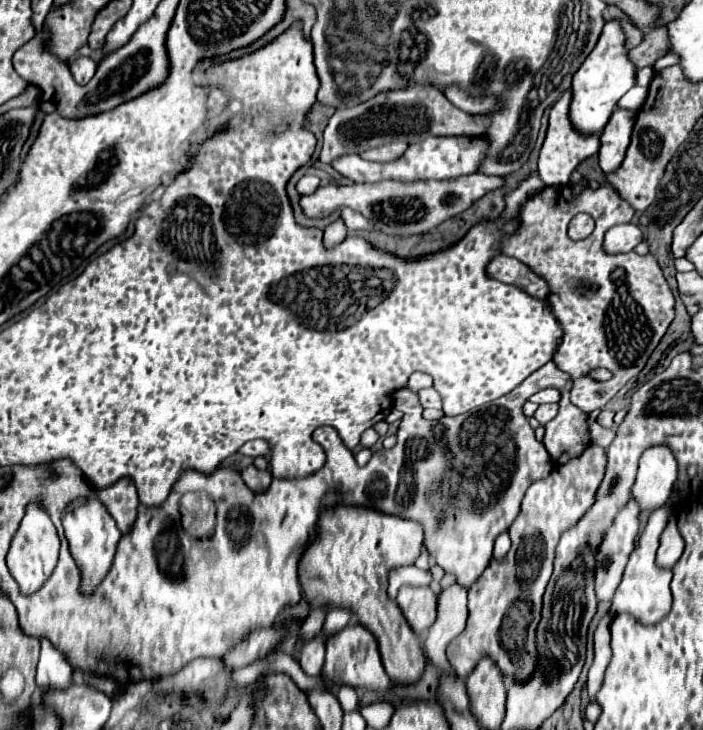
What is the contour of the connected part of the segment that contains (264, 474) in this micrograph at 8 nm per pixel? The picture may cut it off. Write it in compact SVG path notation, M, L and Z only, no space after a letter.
M248 465L244 471L242 471L242 479L246 481L246 485L252 489L252 491L264 491L268 485L270 485L270 471L260 471L256 469L254 465Z

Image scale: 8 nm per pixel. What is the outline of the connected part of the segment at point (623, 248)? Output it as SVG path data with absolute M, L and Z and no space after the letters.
M624 223L614 225L608 229L604 237L604 251L606 253L628 253L642 241L642 231L636 223Z

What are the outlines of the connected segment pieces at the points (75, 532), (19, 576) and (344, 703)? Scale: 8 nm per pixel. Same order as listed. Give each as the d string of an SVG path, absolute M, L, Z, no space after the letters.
M88 497L82 505L66 511L62 517L62 525L64 525L64 533L66 533L70 549L72 549L72 557L76 557L76 563L80 565L80 569L84 573L84 593L88 593L104 579L104 573L108 571L108 565L112 563L116 543L122 533L116 525L114 517L98 501L98 497Z
M32 501L26 507L26 515L22 519L20 529L16 531L8 555L6 555L6 565L12 573L12 577L18 581L20 591L24 595L34 593L36 589L40 589L40 585L46 581L46 577L52 573L56 561L58 561L58 549L60 549L60 539L56 533L56 527L50 519L50 513L46 511L46 507L40 501Z
M342 686L337 691L336 696L344 712L354 711L358 708L359 698L355 689Z

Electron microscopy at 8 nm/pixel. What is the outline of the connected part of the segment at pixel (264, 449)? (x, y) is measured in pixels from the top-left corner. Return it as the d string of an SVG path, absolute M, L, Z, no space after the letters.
M260 439L248 441L246 445L242 445L242 447L238 449L238 453L242 453L242 455L250 455L250 457L258 457L258 455L268 453L268 459L270 459L270 449L268 449L268 443L266 443L266 441L260 441Z

